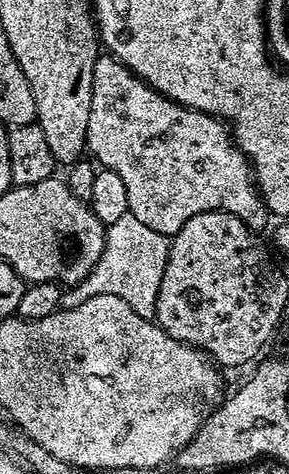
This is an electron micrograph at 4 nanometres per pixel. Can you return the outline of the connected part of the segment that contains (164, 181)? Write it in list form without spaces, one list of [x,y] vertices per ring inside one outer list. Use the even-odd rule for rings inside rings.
[[[101,55],[94,63],[86,149],[103,168],[114,171],[122,178],[122,183],[126,183],[126,203],[134,219],[146,223],[146,227],[166,238],[171,239],[180,233],[186,221],[194,219],[194,215],[215,209],[233,213],[255,231],[262,230],[270,221],[268,208],[254,184],[252,167],[232,140],[229,126],[219,117],[171,101],[141,77],[135,77],[117,57],[111,55]]]

